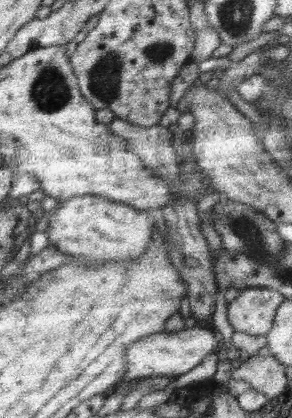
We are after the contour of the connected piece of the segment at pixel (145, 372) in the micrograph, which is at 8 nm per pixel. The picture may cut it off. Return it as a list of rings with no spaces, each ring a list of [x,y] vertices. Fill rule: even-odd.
[[[196,326],[179,332],[163,331],[141,338],[125,350],[127,370],[123,381],[143,379],[144,377],[173,377],[178,378],[195,368],[209,354],[217,353],[223,345],[223,340],[211,326]]]

